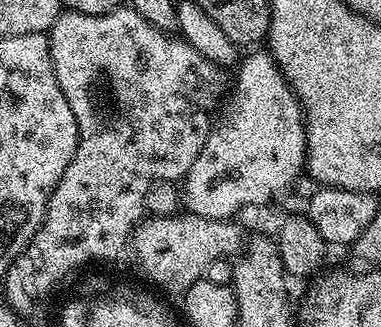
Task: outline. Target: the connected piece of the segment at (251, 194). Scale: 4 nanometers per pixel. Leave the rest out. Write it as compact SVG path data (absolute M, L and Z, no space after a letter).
M268 50L250 51L236 68L237 84L232 84L227 102L214 118L203 153L195 157L195 165L185 174L183 207L188 214L228 220L244 207L271 202L273 195L287 190L303 175L305 125L301 103Z

